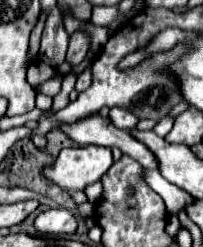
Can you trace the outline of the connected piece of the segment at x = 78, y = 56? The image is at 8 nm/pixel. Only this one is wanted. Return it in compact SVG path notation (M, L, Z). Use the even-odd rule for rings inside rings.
M81 31L73 33L73 35L71 35L71 41L69 41L69 49L67 49L65 61L71 63L71 65L79 65L79 63L85 59L87 49L89 49L89 39L87 39L87 35L83 35Z

